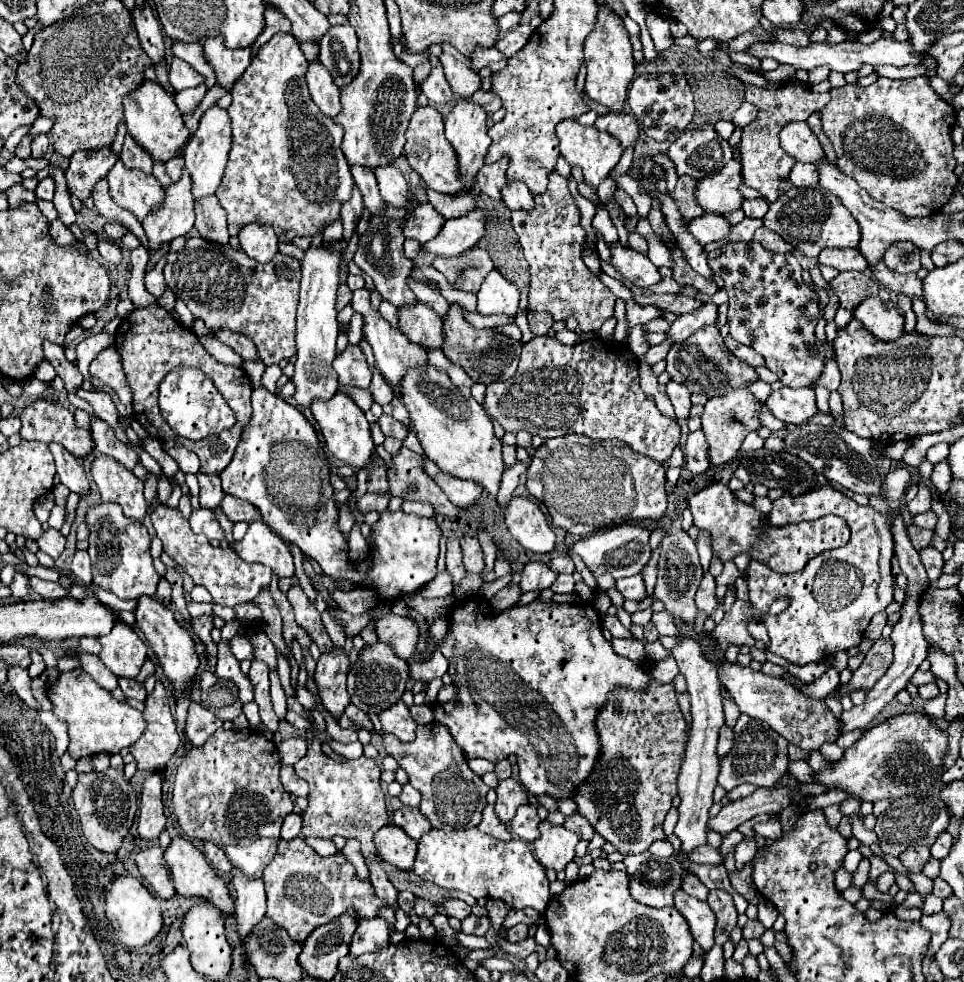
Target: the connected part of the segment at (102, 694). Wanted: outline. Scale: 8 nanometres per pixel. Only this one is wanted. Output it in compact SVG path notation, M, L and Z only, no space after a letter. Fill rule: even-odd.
M80 669L60 673L58 679L48 687L48 699L52 703L54 715L68 723L68 753L72 759L90 757L96 753L120 753L126 745L132 745L146 729L146 721L140 711L126 703L118 703L106 689L98 687L94 679Z

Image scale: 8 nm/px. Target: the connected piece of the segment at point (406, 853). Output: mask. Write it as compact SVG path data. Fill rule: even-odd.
M388 823L384 829L376 831L374 845L376 845L376 855L382 861L402 871L412 871L416 857L416 841L410 835L404 835L402 827Z

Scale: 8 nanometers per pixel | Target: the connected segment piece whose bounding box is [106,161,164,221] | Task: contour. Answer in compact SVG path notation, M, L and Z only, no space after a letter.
M120 161L106 175L112 199L132 211L140 221L152 213L154 207L164 203L164 189L154 175L146 175L136 169L126 169Z

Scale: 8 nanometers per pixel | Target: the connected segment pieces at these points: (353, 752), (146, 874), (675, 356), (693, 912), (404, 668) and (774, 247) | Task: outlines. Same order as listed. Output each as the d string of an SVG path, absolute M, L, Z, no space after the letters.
M333 740L329 741L328 744L334 752L350 760L357 759L363 755L363 745L359 741L350 744L341 744Z
M150 847L150 849L140 851L136 855L136 865L144 881L152 887L152 891L160 899L170 899L176 893L170 871L162 857L162 847Z
M718 323L700 327L696 335L690 335L686 341L676 343L666 357L666 363L668 363L666 371L672 375L672 381L686 385L690 393L704 393L706 397L724 395L724 391L750 387L752 381L758 381L756 369L748 363L740 363L740 359L736 359L724 347L724 339L720 335Z
M676 891L676 895L674 895L674 907L688 921L690 933L692 933L694 941L698 943L698 947L704 949L704 951L710 951L710 947L714 945L716 917L714 917L712 909L708 907L708 903L698 901L698 899L690 897L684 891Z
M378 641L376 645L368 645L360 651L358 661L352 665L352 669L348 673L348 693L356 707L374 715L374 713L388 709L402 697L402 693L406 691L408 679L410 679L408 661L400 659L396 655L396 651L392 651L392 647L388 647L388 643Z
M766 227L756 229L754 241L758 241L760 245L764 245L768 251L774 251L774 253L786 253L786 251L790 251L788 243L784 239L780 239L780 235L776 235L774 231L770 231Z

